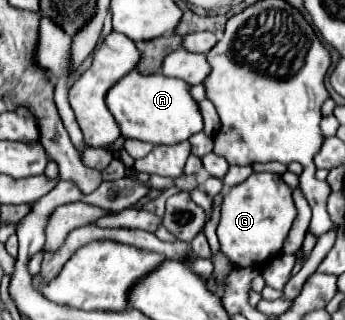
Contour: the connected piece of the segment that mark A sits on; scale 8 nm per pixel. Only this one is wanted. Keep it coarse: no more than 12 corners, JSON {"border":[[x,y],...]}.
{"border":[[131,70],[105,96],[121,136],[177,144],[203,130],[189,84]]}

